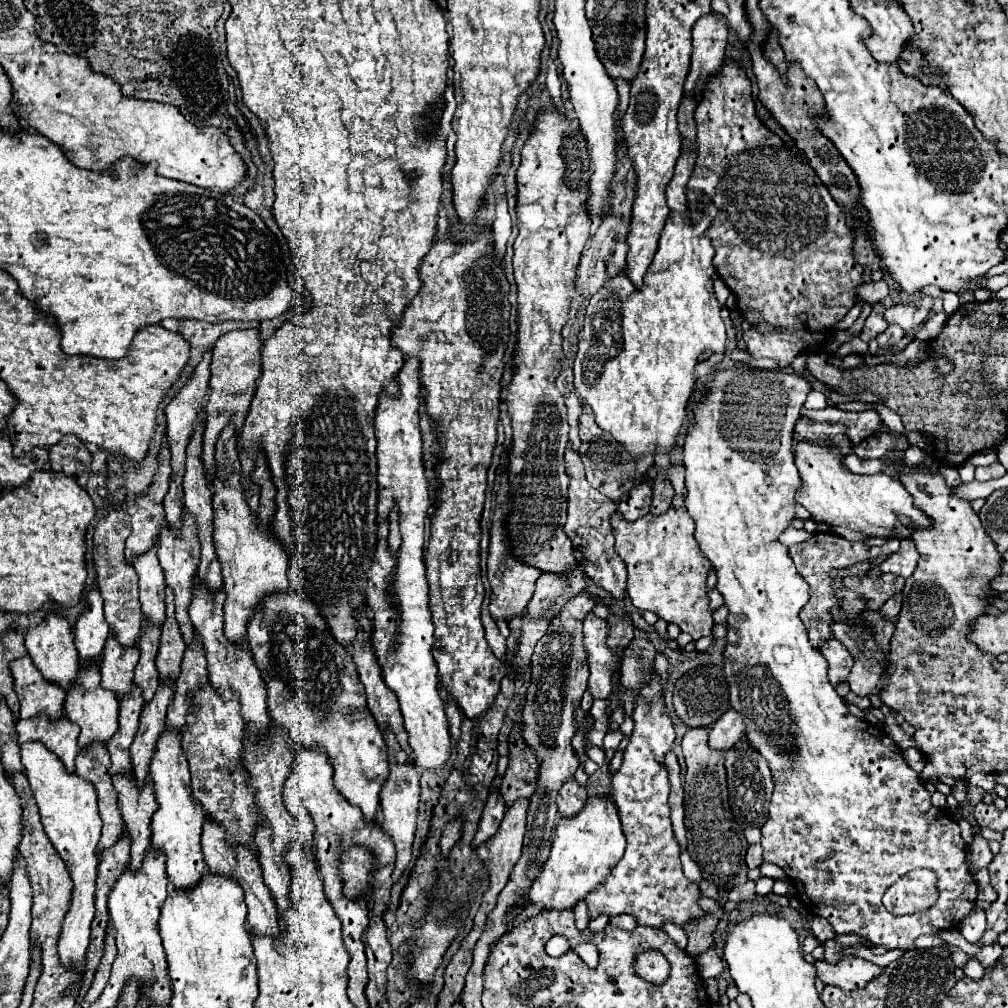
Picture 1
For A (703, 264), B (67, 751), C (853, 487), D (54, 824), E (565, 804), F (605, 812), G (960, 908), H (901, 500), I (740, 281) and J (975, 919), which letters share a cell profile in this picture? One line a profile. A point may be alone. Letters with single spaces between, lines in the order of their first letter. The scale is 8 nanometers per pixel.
A
B
C H
D
E
F
G
I
J

